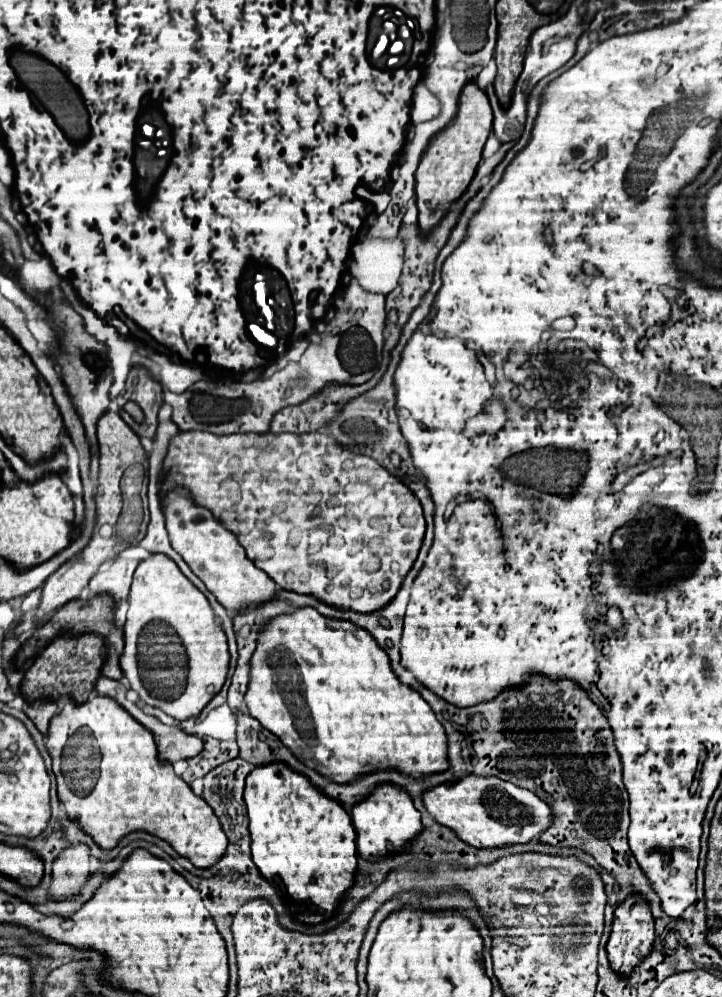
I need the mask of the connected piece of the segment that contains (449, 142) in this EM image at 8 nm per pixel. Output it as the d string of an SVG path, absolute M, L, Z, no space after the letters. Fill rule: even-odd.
M470 80L460 94L458 112L454 120L430 140L416 170L416 202L420 210L418 224L424 234L430 232L442 220L450 204L468 188L476 172L476 166L482 158L482 148L488 140L490 130L492 130L490 100L486 92L478 86L478 82Z

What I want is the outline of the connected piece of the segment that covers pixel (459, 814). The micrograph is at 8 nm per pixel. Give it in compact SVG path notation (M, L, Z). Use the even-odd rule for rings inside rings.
M466 776L462 780L434 786L422 794L424 808L428 814L438 822L448 828L452 828L462 840L474 848L494 848L494 846L506 846L506 844L516 844L516 842L530 842L538 834L542 834L550 826L550 806L540 800L534 792L522 790L506 780L498 780L498 776Z

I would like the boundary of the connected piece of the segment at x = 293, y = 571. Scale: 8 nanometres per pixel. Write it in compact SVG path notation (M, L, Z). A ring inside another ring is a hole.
M180 432L170 442L160 484L162 492L174 486L188 488L192 500L212 510L212 514L236 534L248 558L280 588L312 594L326 604L356 612L374 612L396 596L418 556L426 532L420 502L398 478L372 458L346 452L322 432L230 436Z

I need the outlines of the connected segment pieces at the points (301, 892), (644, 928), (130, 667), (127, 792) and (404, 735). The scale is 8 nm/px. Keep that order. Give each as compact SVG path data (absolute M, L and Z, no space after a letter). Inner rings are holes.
M262 764L262 768L254 768L246 778L246 790L244 800L248 806L248 818L250 818L250 836L252 836L252 860L256 868L262 872L266 880L272 880L278 876L284 892L296 900L296 902L312 902L322 912L314 912L306 916L310 924L318 924L322 920L328 920L342 894L352 886L354 872L356 872L356 832L350 820L350 814L338 800L330 800L330 796L322 796L322 790L310 784L308 776L302 776L300 772L294 772L292 768L286 768L286 764Z
M634 894L634 896L626 896L626 900L616 908L614 912L614 924L612 924L612 932L610 932L610 940L608 940L608 960L610 966L618 972L628 976L632 972L632 968L644 958L648 956L648 952L652 950L652 942L654 942L654 916L650 912L650 906L646 904L646 900L642 900L642 896Z
M150 554L138 564L134 572L128 602L128 620L124 624L126 646L120 656L120 666L130 682L130 688L134 688L142 696L142 700L146 700L146 704L158 706L176 720L198 716L208 700L222 688L230 662L226 634L222 626L216 624L206 596L176 568L174 560L162 554ZM150 620L162 620L164 624L170 624L170 628L178 628L176 634L186 648L186 688L182 688L182 692L174 696L174 700L158 700L158 696L150 696L150 692L146 692L146 684L142 684L142 668L138 668L138 636L142 634L142 628L150 624ZM198 664L204 664L204 668L190 668Z
M94 696L86 700L86 704L64 700L62 710L50 720L46 748L52 756L52 770L58 780L58 798L64 804L68 818L78 820L100 848L114 848L128 832L146 830L170 842L180 856L190 858L198 868L212 866L224 854L228 838L222 832L214 810L174 774L170 762L160 760L152 732L138 724L138 720L120 708L116 700L110 700L110 696ZM80 726L92 730L102 754L100 778L88 794L72 792L60 772L62 748Z
M312 606L278 614L262 626L250 660L250 684L244 702L250 716L276 734L296 758L334 782L350 782L364 772L380 768L398 768L410 776L448 768L448 744L442 724L426 700L394 676L386 650L354 622L326 618Z

